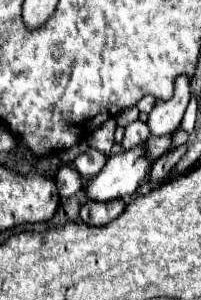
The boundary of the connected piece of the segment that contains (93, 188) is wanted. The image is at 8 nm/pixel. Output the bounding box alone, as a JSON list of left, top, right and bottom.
[84,144,152,202]

